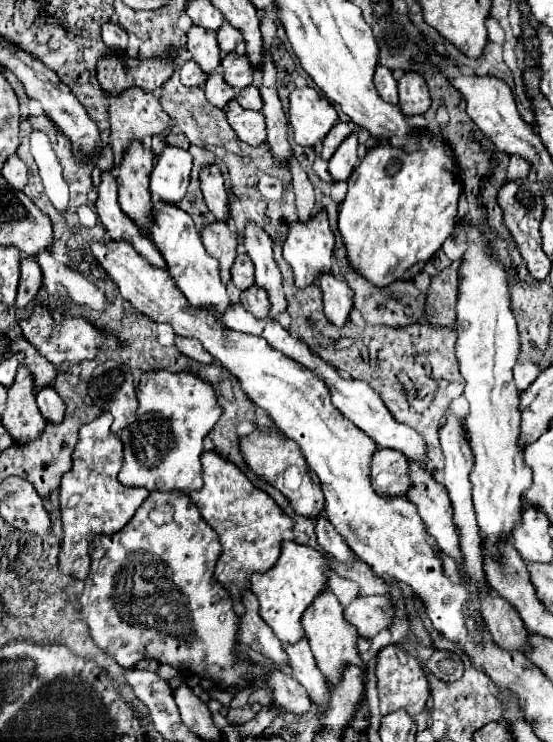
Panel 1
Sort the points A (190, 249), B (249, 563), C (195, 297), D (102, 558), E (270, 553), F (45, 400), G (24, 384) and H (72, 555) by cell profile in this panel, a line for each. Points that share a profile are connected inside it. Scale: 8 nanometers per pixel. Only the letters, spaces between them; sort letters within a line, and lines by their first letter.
A C
B E
D
F
G
H

